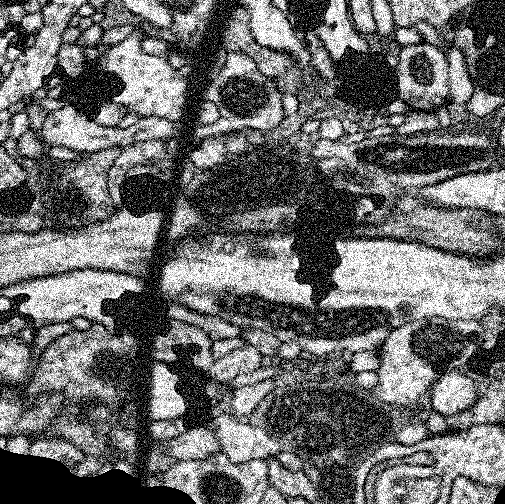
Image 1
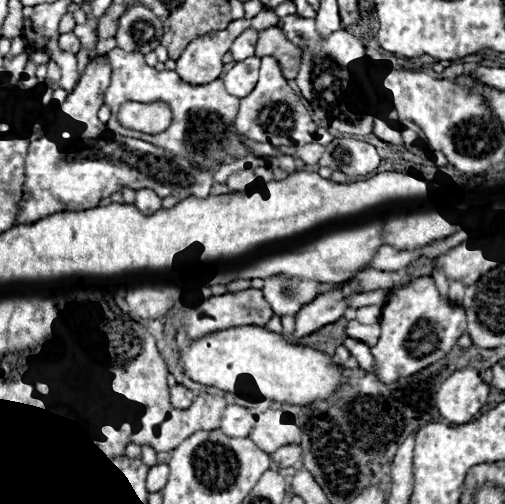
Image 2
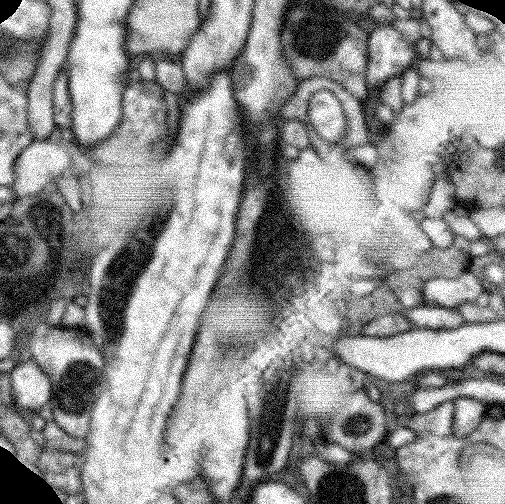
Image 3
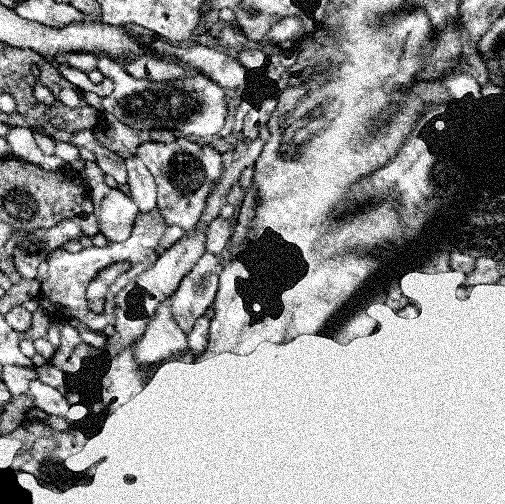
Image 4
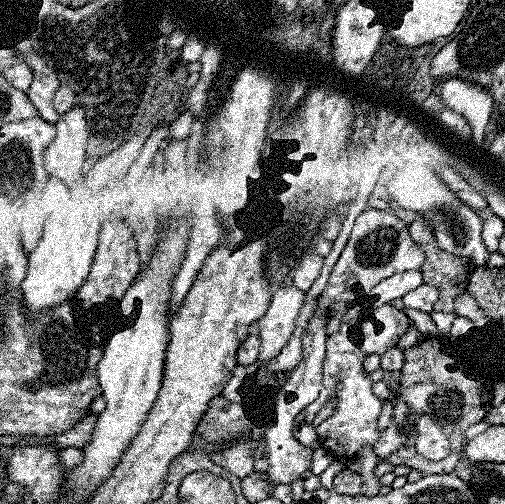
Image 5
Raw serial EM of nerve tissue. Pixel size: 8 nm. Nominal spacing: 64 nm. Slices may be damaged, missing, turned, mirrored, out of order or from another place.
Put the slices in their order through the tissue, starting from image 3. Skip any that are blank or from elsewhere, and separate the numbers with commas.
3, 1, 5, 4, 2

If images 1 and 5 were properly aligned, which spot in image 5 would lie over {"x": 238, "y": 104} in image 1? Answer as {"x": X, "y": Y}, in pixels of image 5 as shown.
{"x": 370, "y": 252}

